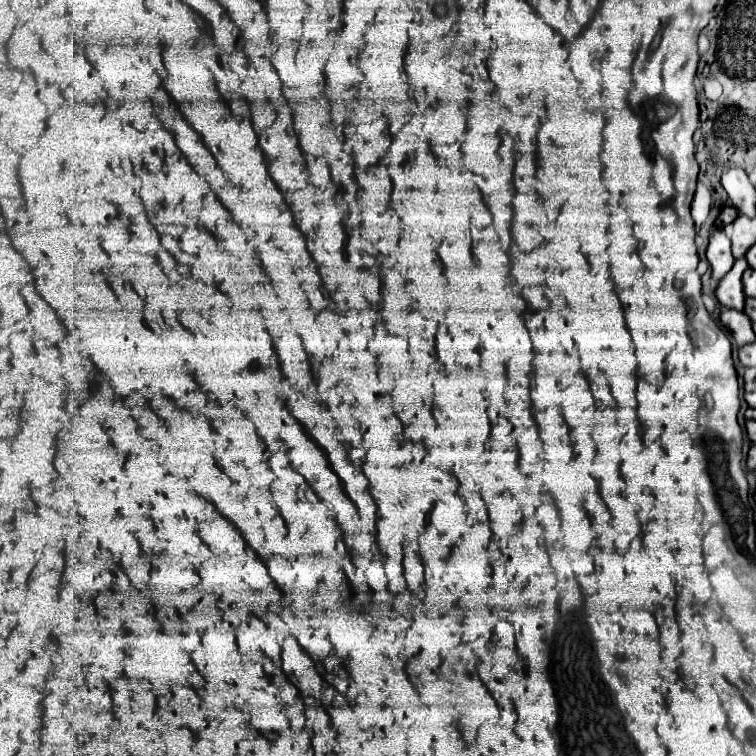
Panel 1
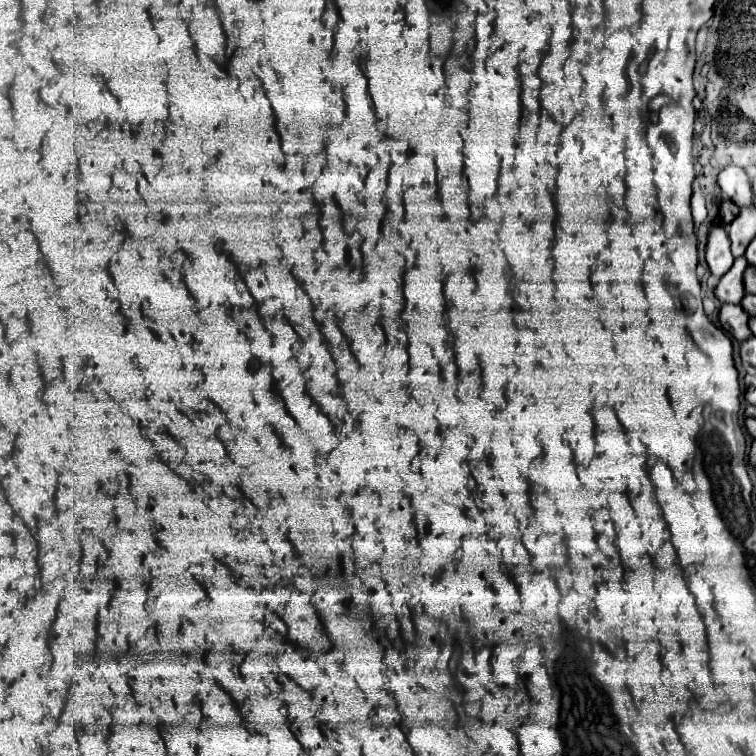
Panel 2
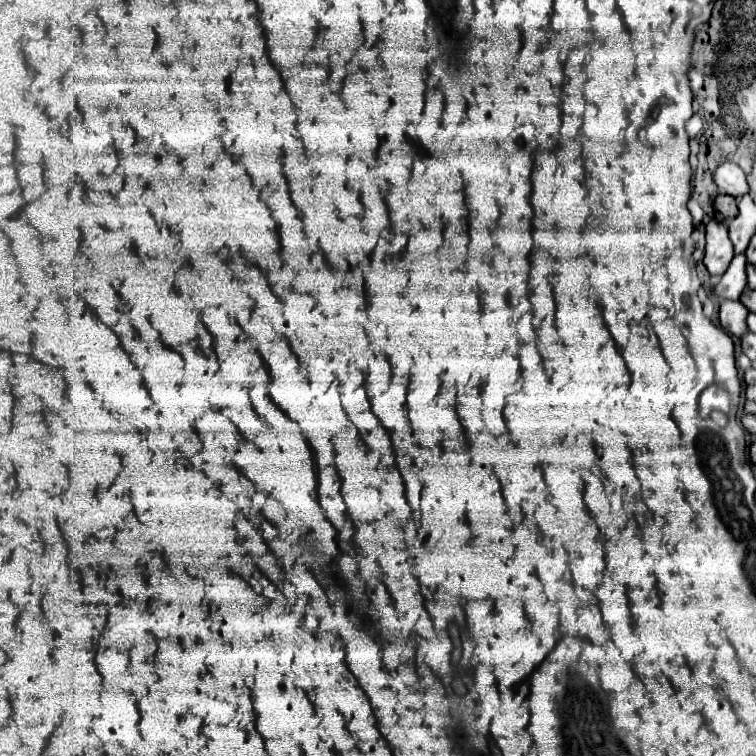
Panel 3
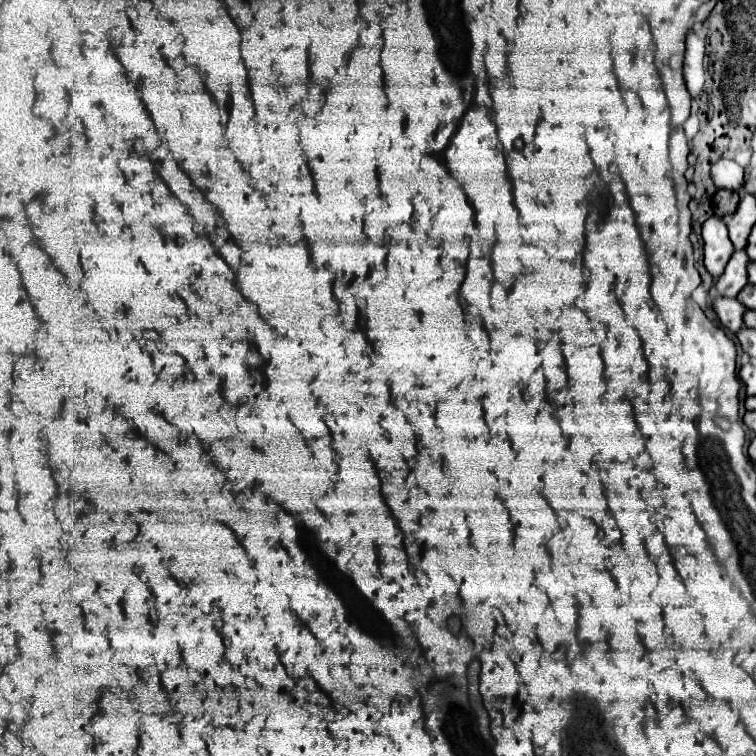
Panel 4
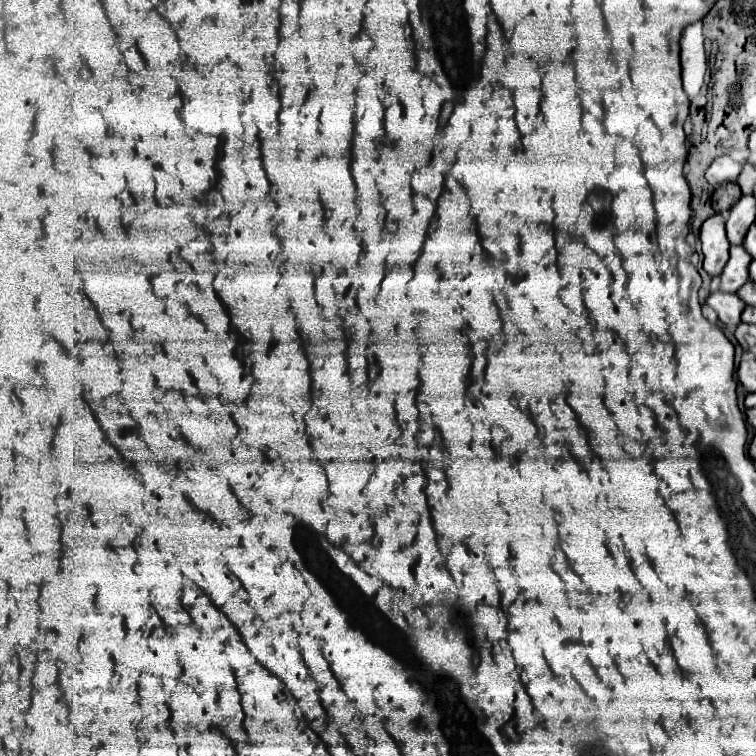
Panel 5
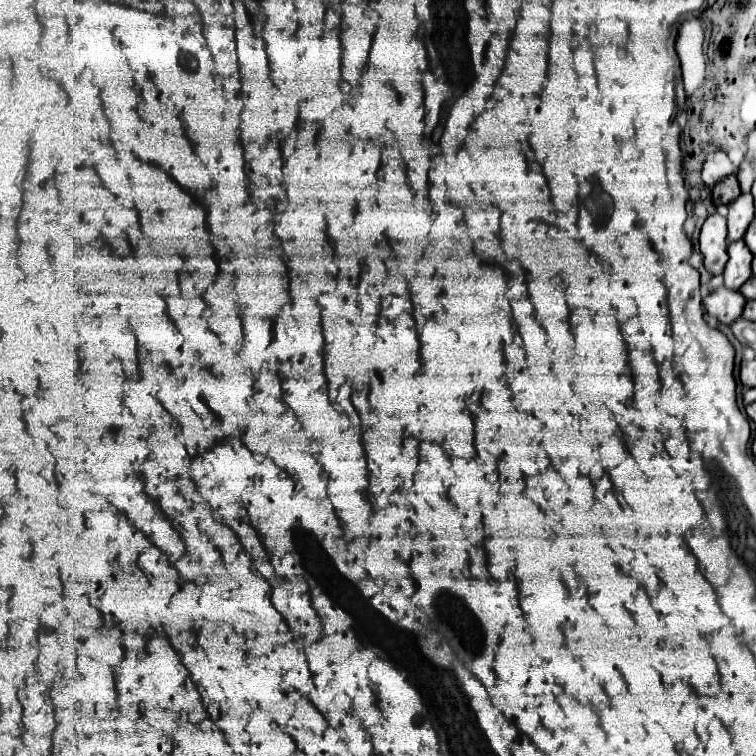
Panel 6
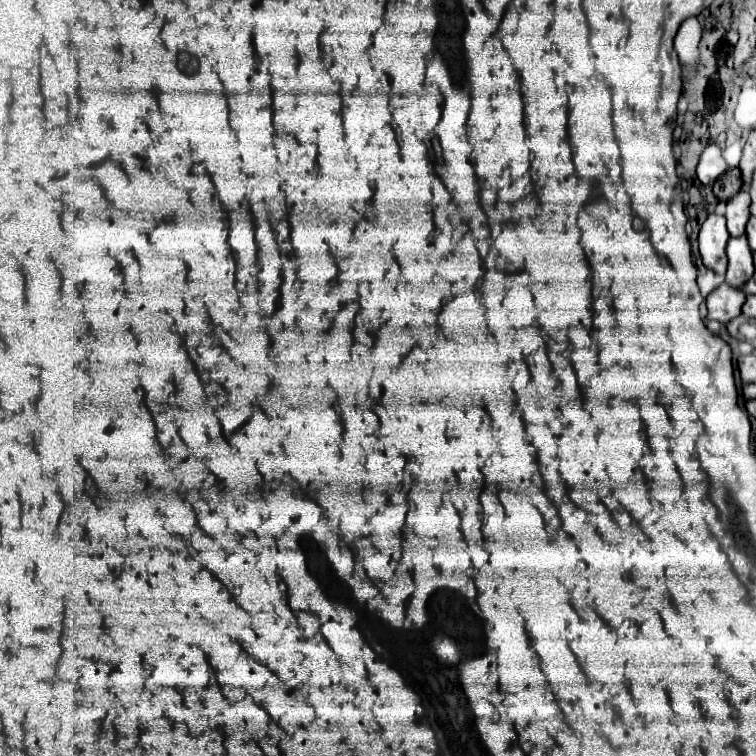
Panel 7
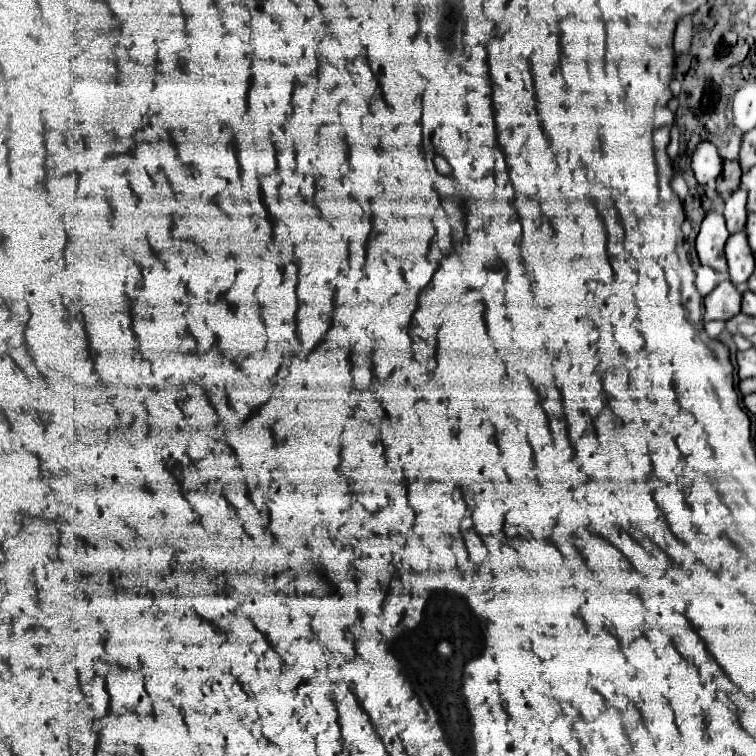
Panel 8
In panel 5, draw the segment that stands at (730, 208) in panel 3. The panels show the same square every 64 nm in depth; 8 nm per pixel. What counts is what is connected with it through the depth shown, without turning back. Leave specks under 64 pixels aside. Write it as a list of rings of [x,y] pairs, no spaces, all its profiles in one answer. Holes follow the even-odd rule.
[[[724,184],[722,188],[716,188],[712,194],[712,208],[714,212],[726,212],[732,208],[732,204],[736,204],[736,200],[740,200],[742,192],[738,184]]]

